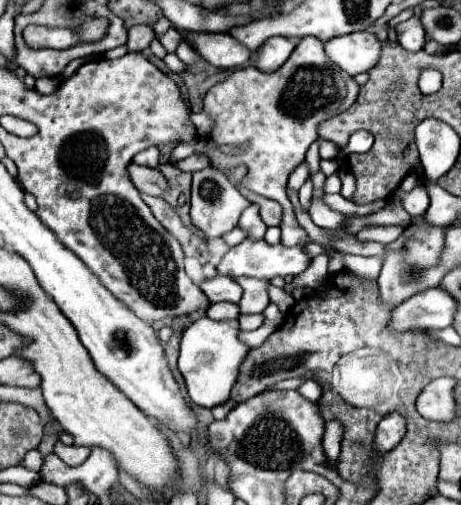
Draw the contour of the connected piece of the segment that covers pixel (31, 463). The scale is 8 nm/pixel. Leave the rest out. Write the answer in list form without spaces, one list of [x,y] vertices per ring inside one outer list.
[[[32,449],[20,461],[20,465],[26,467],[26,469],[32,469],[32,471],[40,471],[40,467],[42,467],[42,455],[36,449]]]

